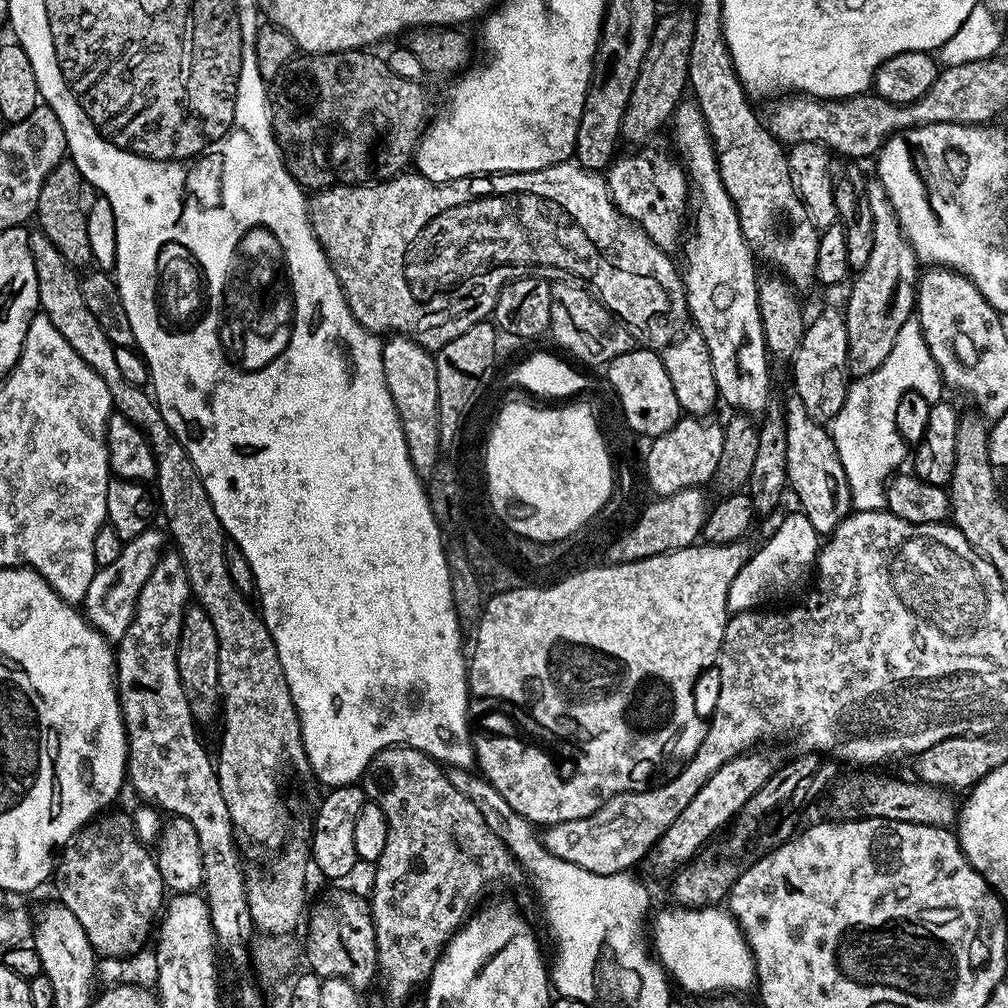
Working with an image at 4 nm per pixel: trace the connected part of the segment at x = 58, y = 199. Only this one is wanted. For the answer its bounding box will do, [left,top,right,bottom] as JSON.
[34,158,93,270]

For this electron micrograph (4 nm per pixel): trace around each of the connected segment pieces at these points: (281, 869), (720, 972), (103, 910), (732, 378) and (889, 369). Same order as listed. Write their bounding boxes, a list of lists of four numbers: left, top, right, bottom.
[[247,843,310,938],[651,906,755,994],[54,811,166,958],[670,102,773,414],[830,316,940,511]]

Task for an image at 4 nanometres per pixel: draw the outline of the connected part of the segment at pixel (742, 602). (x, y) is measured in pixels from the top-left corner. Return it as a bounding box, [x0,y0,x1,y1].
[728,510,822,614]

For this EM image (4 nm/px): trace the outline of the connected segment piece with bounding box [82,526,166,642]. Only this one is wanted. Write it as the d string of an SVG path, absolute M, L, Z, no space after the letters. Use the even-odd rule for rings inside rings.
M150 527L127 541L116 561L110 562L110 566L96 569L94 578L90 582L90 590L86 590L82 611L88 623L97 628L109 642L119 642L126 634L126 630L130 630L130 622L136 613L136 603L142 586L146 586L146 578L150 578L157 562L166 551L165 533L163 531L160 533L158 528Z

